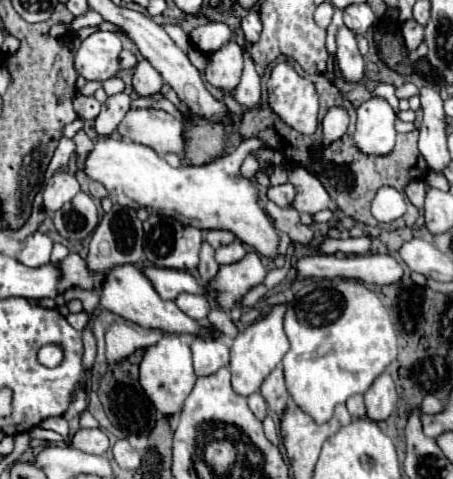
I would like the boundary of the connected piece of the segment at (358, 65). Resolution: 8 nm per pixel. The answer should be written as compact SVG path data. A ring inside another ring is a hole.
M341 26L337 30L337 52L335 52L335 58L337 58L337 64L339 64L345 80L355 82L355 80L363 78L365 62L363 62L363 56L359 54L359 50L357 50L355 34L347 26Z

